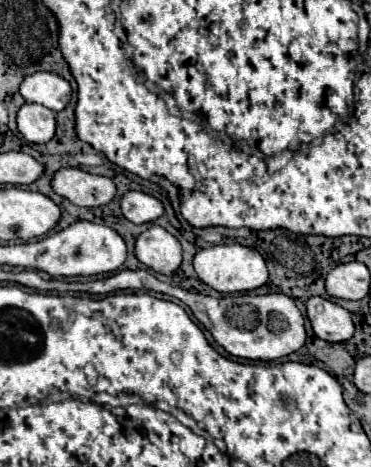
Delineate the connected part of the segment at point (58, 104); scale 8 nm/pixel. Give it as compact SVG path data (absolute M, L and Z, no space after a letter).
M38 72L22 82L20 94L26 102L36 102L54 112L60 112L72 98L72 86L54 72Z

